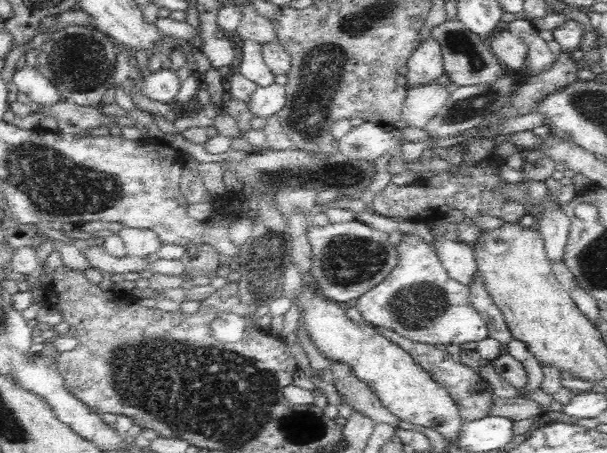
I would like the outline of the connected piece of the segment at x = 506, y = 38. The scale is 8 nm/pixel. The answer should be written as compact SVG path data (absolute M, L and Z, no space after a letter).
M510 30L494 33L488 45L504 67L508 67L511 71L522 70L526 67L529 54L527 44Z

